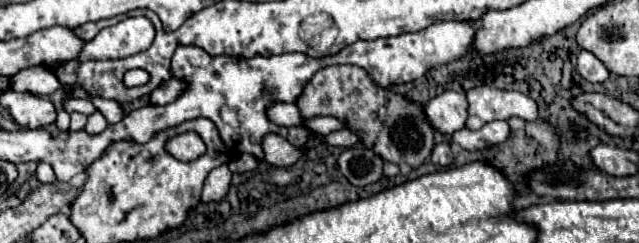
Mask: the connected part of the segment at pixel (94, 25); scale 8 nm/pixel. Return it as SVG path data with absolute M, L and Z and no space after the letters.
M115 16L115 18L109 18L109 20L97 20L97 22L87 22L83 26L77 26L73 32L81 38L81 40L91 40L99 30L103 30L105 26L111 26L111 24L117 24L119 20L123 20L123 16Z

